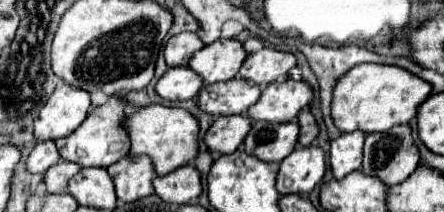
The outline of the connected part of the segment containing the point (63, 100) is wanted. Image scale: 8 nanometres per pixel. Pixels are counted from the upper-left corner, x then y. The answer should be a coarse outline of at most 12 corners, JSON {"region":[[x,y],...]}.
{"region":[[59,85],[39,111],[35,139],[55,141],[85,121],[89,93]]}

